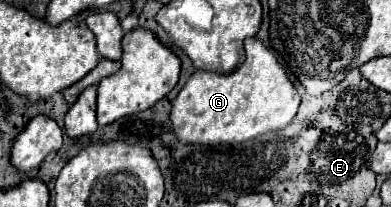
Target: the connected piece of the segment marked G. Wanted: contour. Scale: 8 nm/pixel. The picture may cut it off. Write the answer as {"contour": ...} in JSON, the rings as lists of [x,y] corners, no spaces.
{"contour":[[[255,37],[245,39],[245,53],[245,63],[233,73],[219,75],[213,71],[195,71],[189,77],[179,95],[173,99],[169,115],[177,141],[189,145],[241,143],[289,125],[299,109],[301,97],[285,69]]]}

